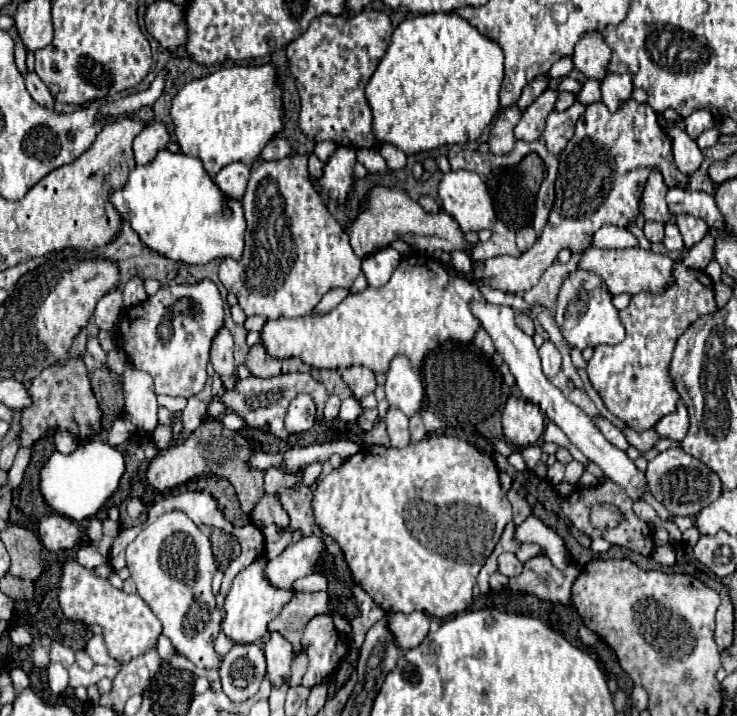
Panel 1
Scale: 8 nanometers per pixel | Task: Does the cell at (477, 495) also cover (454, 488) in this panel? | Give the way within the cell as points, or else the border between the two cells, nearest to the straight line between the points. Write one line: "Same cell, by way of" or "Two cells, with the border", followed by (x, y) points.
Same cell, by way of (465, 495)

